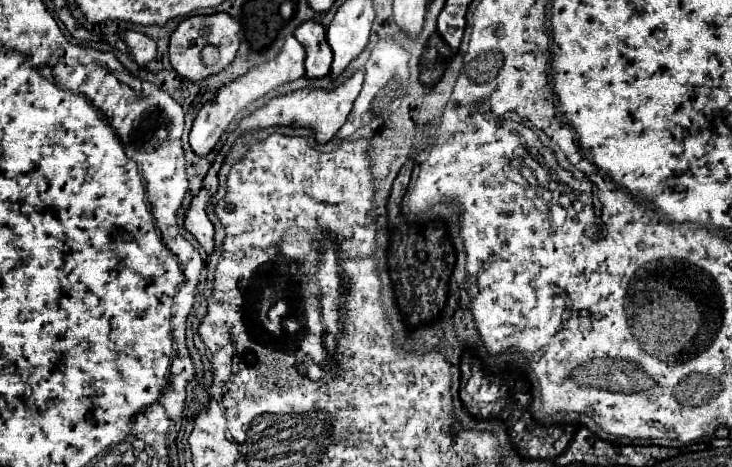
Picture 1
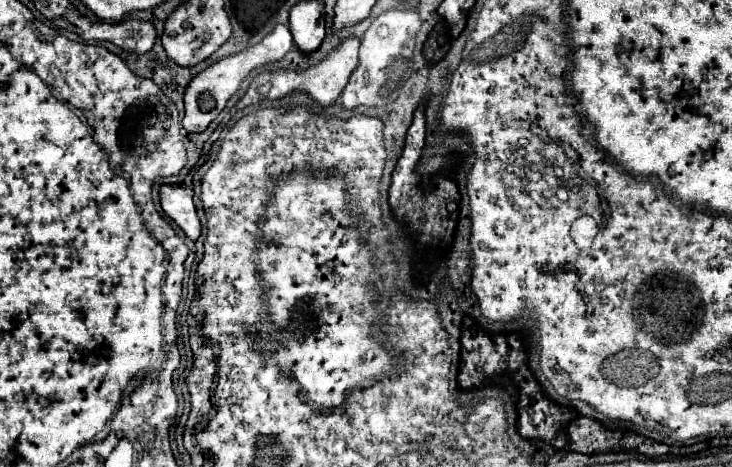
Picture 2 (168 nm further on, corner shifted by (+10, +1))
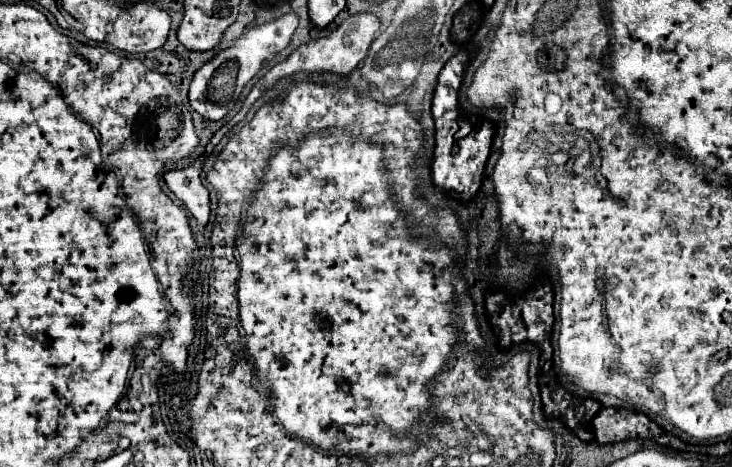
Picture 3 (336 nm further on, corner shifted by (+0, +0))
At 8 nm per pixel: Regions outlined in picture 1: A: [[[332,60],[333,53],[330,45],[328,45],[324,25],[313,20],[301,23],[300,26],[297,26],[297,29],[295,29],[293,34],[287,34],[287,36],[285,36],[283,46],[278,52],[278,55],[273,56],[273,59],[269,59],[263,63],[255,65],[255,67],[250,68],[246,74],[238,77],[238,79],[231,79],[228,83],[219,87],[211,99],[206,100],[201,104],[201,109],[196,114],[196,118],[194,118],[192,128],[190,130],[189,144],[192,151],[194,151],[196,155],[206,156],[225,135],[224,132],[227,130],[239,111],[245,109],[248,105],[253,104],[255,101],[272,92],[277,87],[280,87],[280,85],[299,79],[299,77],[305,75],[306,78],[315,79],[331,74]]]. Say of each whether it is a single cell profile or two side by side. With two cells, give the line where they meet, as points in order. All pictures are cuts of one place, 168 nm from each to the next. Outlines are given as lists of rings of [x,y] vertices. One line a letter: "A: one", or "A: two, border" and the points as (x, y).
A: two, border (293, 33), (305, 52), (305, 74)

